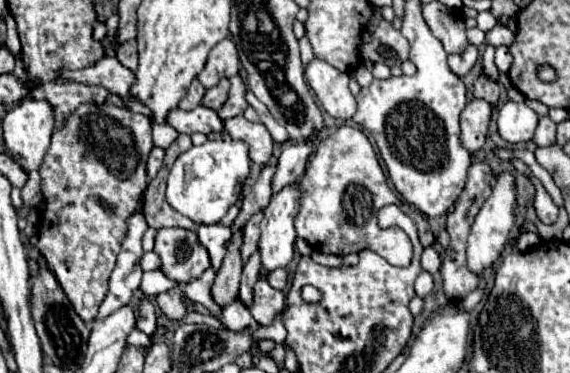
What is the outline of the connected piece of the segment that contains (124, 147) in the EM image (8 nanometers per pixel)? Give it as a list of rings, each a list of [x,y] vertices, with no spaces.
[[[81,104],[65,126],[55,130],[51,146],[47,148],[39,174],[43,196],[43,220],[39,228],[37,248],[47,258],[49,270],[59,280],[63,292],[73,304],[75,312],[91,322],[105,296],[109,274],[115,268],[121,242],[127,236],[127,220],[143,208],[143,194],[147,188],[147,156],[151,152],[151,120],[143,114],[133,114],[115,104]]]

